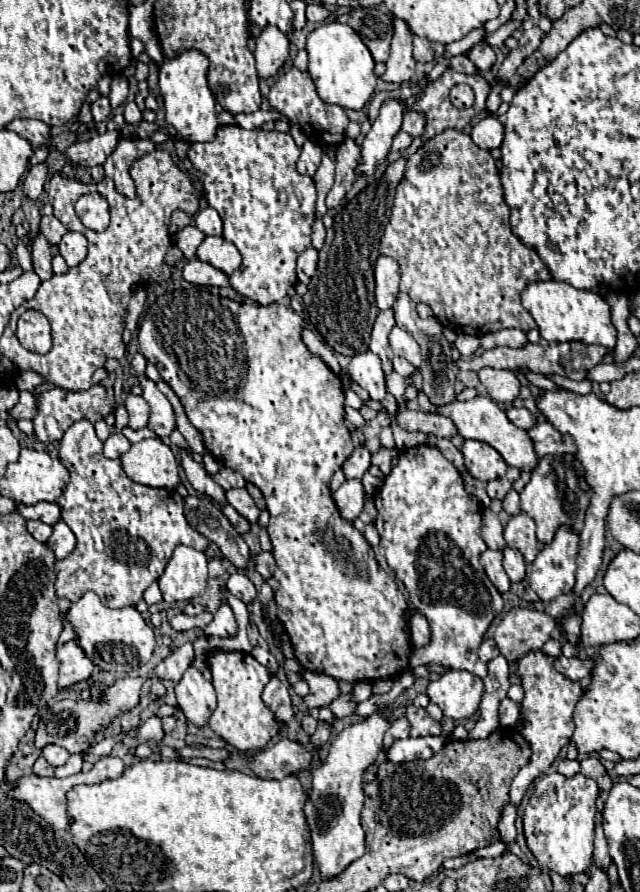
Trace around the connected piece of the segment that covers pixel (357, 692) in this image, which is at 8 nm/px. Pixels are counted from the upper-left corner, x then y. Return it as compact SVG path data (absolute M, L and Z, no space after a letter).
M356 683L352 689L352 701L354 703L362 703L368 701L372 695L372 685L370 683Z

